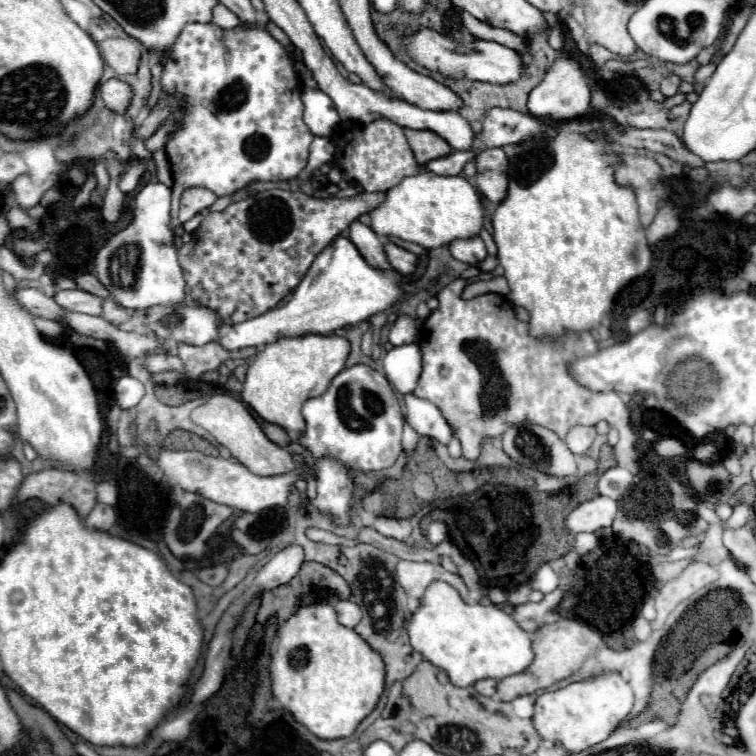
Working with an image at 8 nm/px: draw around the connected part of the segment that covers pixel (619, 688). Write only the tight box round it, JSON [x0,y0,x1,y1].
[534,674,634,752]

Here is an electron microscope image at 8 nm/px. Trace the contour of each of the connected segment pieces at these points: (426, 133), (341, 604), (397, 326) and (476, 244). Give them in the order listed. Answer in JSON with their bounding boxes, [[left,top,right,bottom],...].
[[404,128,452,164],[334,600,362,628],[388,316,418,346],[450,238,488,266]]

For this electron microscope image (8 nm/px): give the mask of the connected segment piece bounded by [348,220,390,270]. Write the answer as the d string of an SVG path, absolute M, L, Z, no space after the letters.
M356 220L350 224L348 234L358 252L362 254L362 258L370 262L370 266L374 266L376 270L390 270L390 262L386 262L386 252L384 252L384 240L376 236L372 228Z

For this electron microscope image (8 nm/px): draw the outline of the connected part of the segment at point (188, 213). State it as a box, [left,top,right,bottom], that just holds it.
[180,188,216,224]

